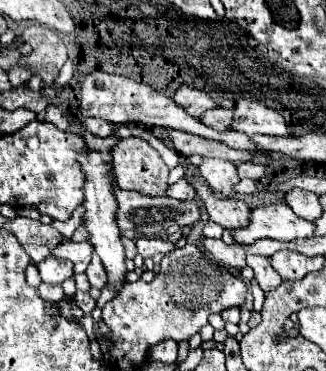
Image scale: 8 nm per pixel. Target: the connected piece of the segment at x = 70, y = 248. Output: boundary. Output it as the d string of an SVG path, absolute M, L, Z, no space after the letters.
M67 241L67 243L61 243L53 249L53 255L59 257L59 259L69 259L73 261L75 265L75 273L83 273L91 261L91 253L94 248L89 241L81 241L81 243L73 243L73 241Z

